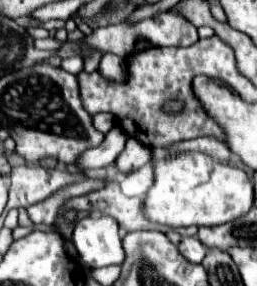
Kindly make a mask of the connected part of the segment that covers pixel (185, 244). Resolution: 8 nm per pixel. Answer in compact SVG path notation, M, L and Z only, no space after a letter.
M183 237L177 247L179 247L179 253L189 263L201 263L201 259L205 257L205 251L207 251L207 247L197 237Z

